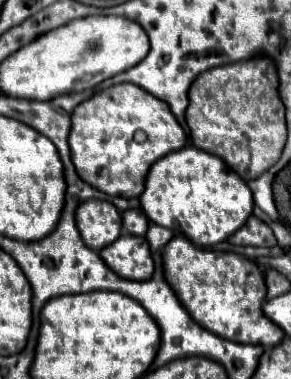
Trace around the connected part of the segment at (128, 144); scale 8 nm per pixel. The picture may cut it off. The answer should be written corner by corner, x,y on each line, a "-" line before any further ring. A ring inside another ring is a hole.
117,84
97,92
77,106
69,146
77,174
109,196
135,198
145,190
145,178
153,162
169,152
181,150
187,142
185,130
169,110
169,104
155,98
137,84
-
145,130
147,140
135,142
133,132

